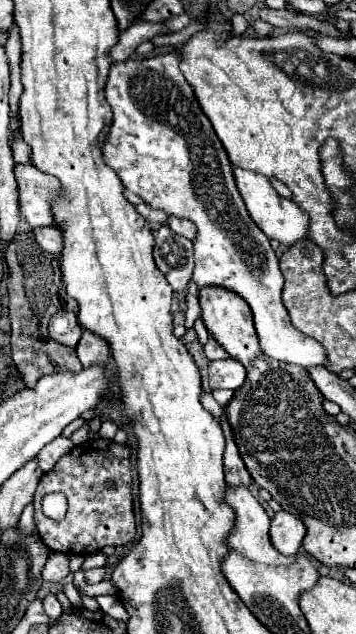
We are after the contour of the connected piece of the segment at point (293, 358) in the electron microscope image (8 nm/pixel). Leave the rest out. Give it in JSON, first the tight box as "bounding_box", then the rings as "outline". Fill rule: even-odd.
{"bounding_box":[103,52,327,368],"outline":[[[169,52],[157,58],[125,60],[113,64],[105,82],[105,98],[111,104],[113,122],[103,142],[103,160],[117,172],[123,186],[141,196],[145,204],[149,204],[151,208],[159,208],[171,216],[193,220],[199,232],[199,236],[193,242],[195,246],[193,280],[197,288],[201,290],[207,286],[223,286],[239,294],[253,310],[261,350],[269,358],[287,364],[297,364],[303,368],[325,366],[327,362],[325,348],[317,340],[295,330],[295,326],[291,324],[291,318],[281,300],[283,274],[279,270],[277,254],[271,248],[269,238],[259,230],[259,226],[251,220],[245,208],[245,202],[235,184],[233,166],[227,158],[227,152],[221,140],[217,138],[209,118],[201,112],[201,106],[195,100],[191,86],[185,82],[179,70],[179,54]]]}

